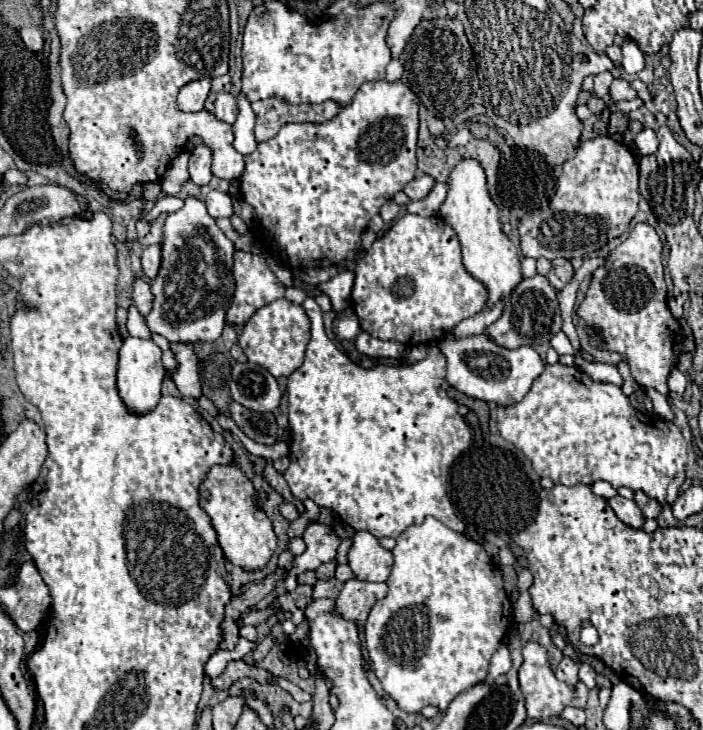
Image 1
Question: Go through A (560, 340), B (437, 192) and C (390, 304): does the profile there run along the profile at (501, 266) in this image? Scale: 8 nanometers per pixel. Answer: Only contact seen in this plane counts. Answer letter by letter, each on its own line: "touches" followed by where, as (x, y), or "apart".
A: apart
B: touches (444, 199)
C: touches (461, 259)

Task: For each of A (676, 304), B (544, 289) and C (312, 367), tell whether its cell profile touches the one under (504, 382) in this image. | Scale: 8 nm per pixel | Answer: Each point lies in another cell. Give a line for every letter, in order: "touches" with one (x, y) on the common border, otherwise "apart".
A: apart
B: touches (504, 345)
C: touches (446, 364)

